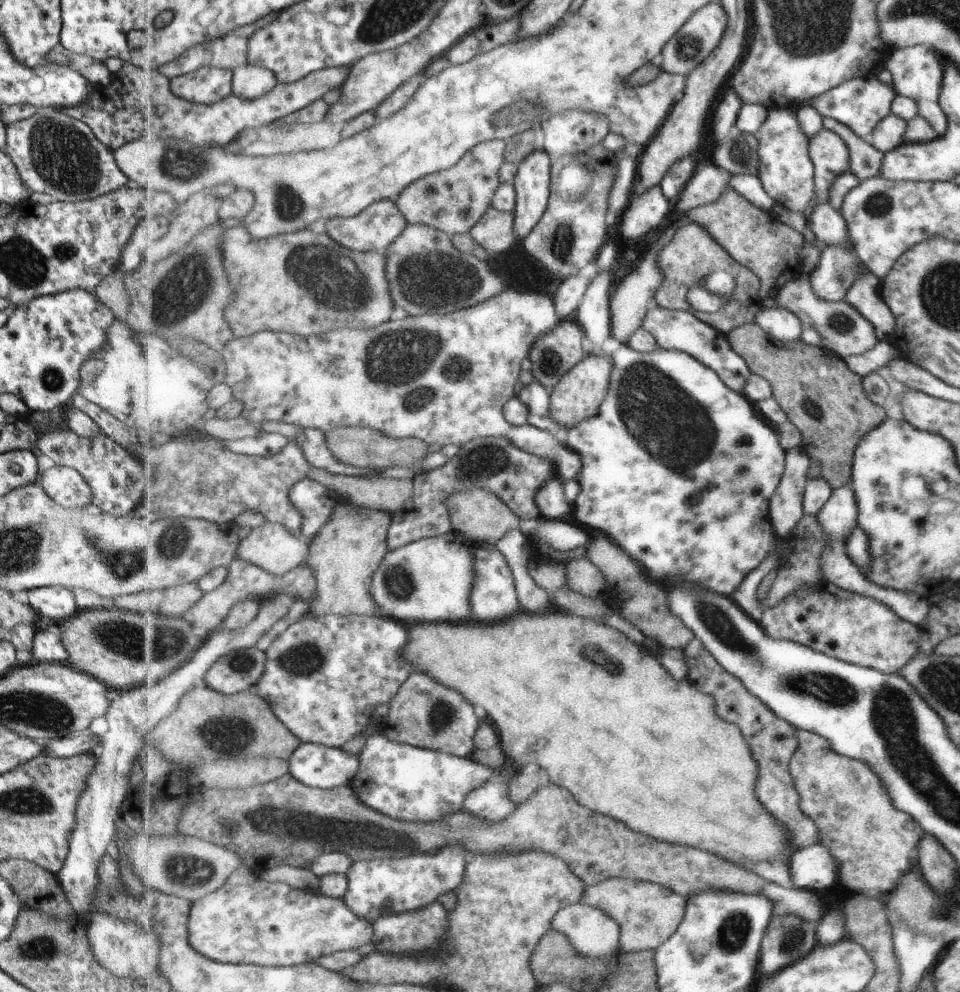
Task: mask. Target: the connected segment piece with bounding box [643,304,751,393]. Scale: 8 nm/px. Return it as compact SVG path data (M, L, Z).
M659 304L649 309L643 327L655 336L659 347L686 352L694 356L699 362L706 364L709 368L715 369L715 372L731 390L743 393L749 376L751 376L751 370L745 359L739 356L730 345L726 333L719 332L715 327L703 322L691 311L666 309Z

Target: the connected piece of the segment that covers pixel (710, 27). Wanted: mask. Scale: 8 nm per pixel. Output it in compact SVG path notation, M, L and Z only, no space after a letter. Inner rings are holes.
M721 1L707 3L701 12L695 12L695 16L683 26L683 32L678 32L669 40L665 50L662 52L664 58L661 66L663 71L688 76L697 68L705 59L709 59L711 54L718 48L722 42L723 35L726 34L727 12Z

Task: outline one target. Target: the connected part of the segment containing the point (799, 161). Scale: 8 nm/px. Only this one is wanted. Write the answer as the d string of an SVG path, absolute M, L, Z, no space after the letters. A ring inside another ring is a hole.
M769 110L763 126L757 132L759 178L777 203L807 214L807 204L813 196L814 168L808 155L808 138L801 130L796 112L793 110Z

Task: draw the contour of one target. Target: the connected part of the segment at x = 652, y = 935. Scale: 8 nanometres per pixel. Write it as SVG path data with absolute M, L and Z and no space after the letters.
M621 877L587 885L585 895L578 903L592 906L611 916L621 928L619 945L622 954L631 954L662 945L683 922L688 900L661 883Z

